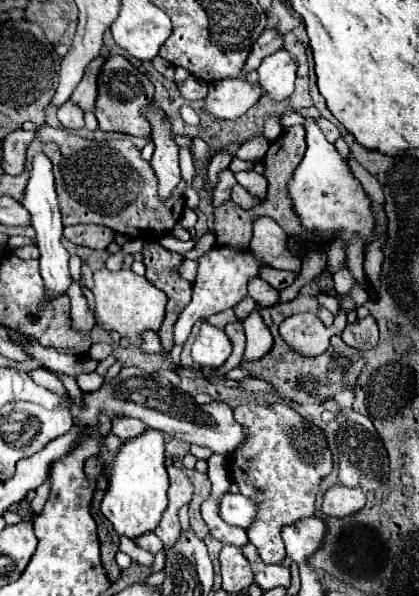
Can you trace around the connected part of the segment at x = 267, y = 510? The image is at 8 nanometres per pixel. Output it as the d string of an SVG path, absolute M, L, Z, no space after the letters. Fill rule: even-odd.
M244 403L234 409L234 419L248 429L248 441L228 455L226 467L238 491L254 499L258 507L256 521L246 529L250 543L256 545L264 563L278 563L286 557L280 531L298 519L314 515L320 481L332 471L332 453L324 431L286 403Z

